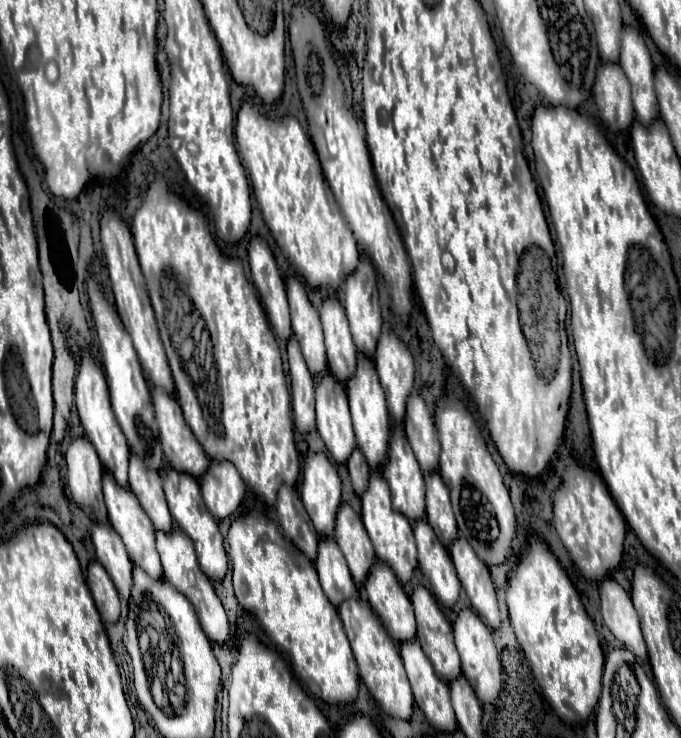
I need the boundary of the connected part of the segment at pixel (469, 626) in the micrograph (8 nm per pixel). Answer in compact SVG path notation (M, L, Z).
M463 608L453 624L453 630L455 630L455 644L457 644L457 650L461 656L463 676L475 688L475 692L483 704L495 702L499 696L499 690L501 690L501 658L495 648L491 628L471 608Z

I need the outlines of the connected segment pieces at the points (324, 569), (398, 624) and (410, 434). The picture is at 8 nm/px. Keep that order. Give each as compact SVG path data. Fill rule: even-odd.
M321 538L315 568L319 572L323 592L333 606L339 606L343 600L355 596L357 588L349 576L349 566L345 564L345 556L341 556L341 548L337 548L337 542L333 538Z
M377 560L365 582L365 592L371 608L381 618L389 636L397 642L415 640L413 604L389 564Z
M411 394L407 400L407 414L403 420L407 438L411 442L411 448L421 464L423 472L437 470L439 460L439 448L437 448L437 436L433 428L431 412L425 406L425 400L417 394Z

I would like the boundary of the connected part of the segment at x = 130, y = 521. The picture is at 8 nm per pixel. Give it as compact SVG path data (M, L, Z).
M105 472L105 476L103 476L103 494L105 494L105 504L107 504L111 526L117 530L117 534L125 542L133 564L141 566L151 578L161 580L163 570L161 570L159 552L155 548L155 528L153 528L153 522L149 520L149 516L145 516L145 510L141 508L141 504L137 504L137 496L133 496L133 492L129 492L129 488L119 486L113 480L113 476L109 476L109 472Z

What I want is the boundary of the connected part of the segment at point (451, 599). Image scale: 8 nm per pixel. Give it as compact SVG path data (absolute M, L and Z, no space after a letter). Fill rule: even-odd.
M425 518L413 524L417 552L419 552L419 568L425 572L429 580L429 588L441 606L453 606L457 602L461 582L457 580L457 570L453 568L453 560L449 560L449 550L433 536L433 528Z

